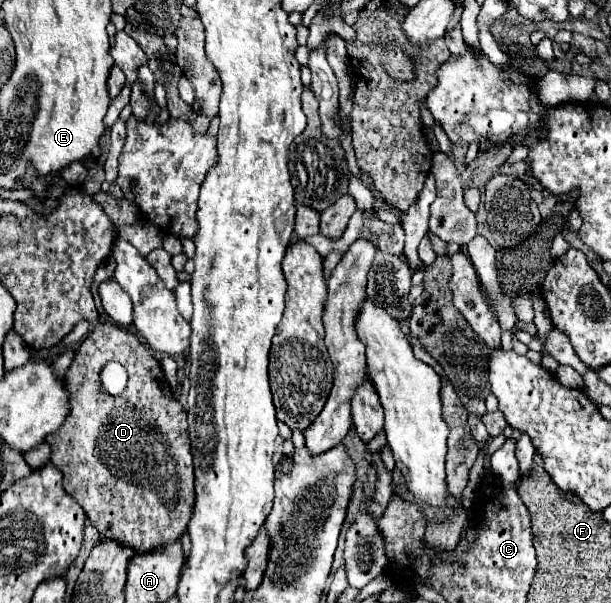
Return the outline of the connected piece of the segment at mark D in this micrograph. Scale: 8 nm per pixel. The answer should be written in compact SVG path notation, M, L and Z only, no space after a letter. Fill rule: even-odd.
M99 323L75 349L73 363L65 373L65 389L69 393L71 413L45 441L51 445L51 463L63 473L67 493L83 507L103 539L107 537L131 547L135 553L149 553L175 543L187 531L195 507L193 455L187 435L187 413L173 397L153 351L141 345L133 333L109 323ZM107 361L119 361L129 375L127 389L117 397L105 393L99 381L99 371Z

